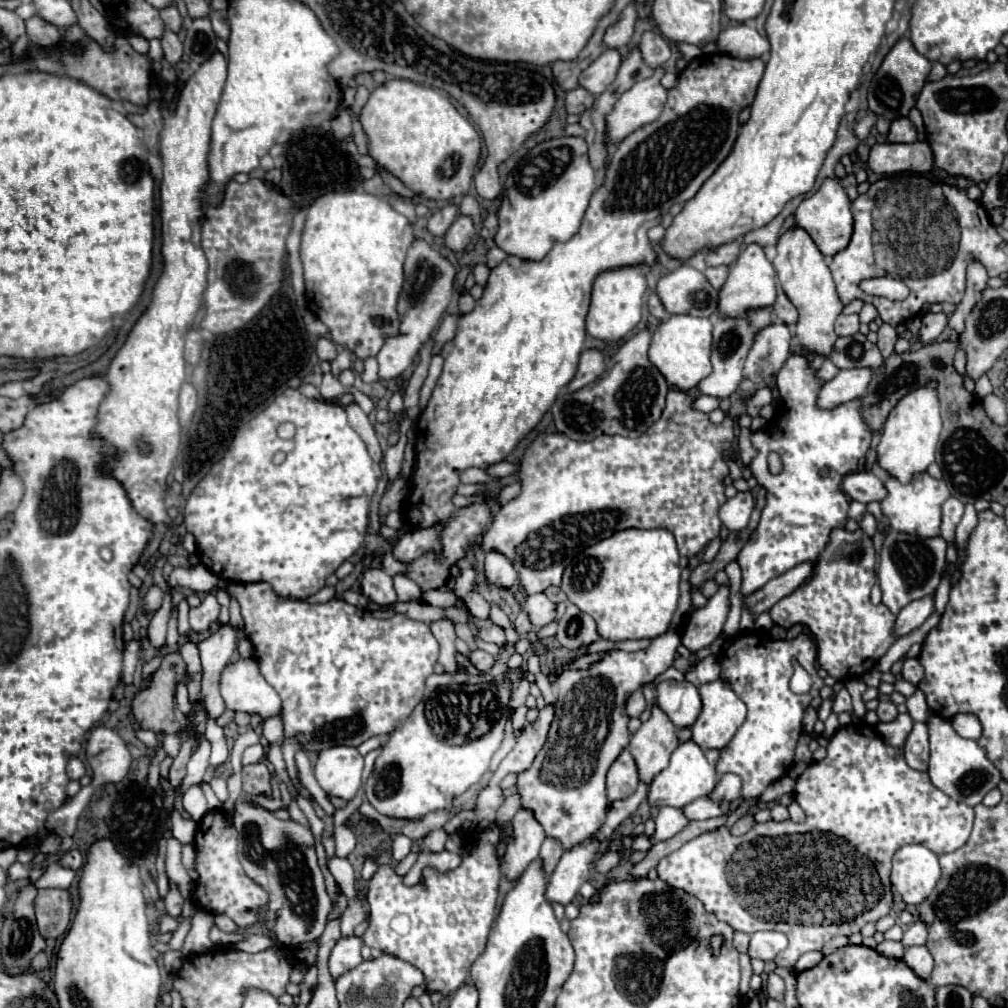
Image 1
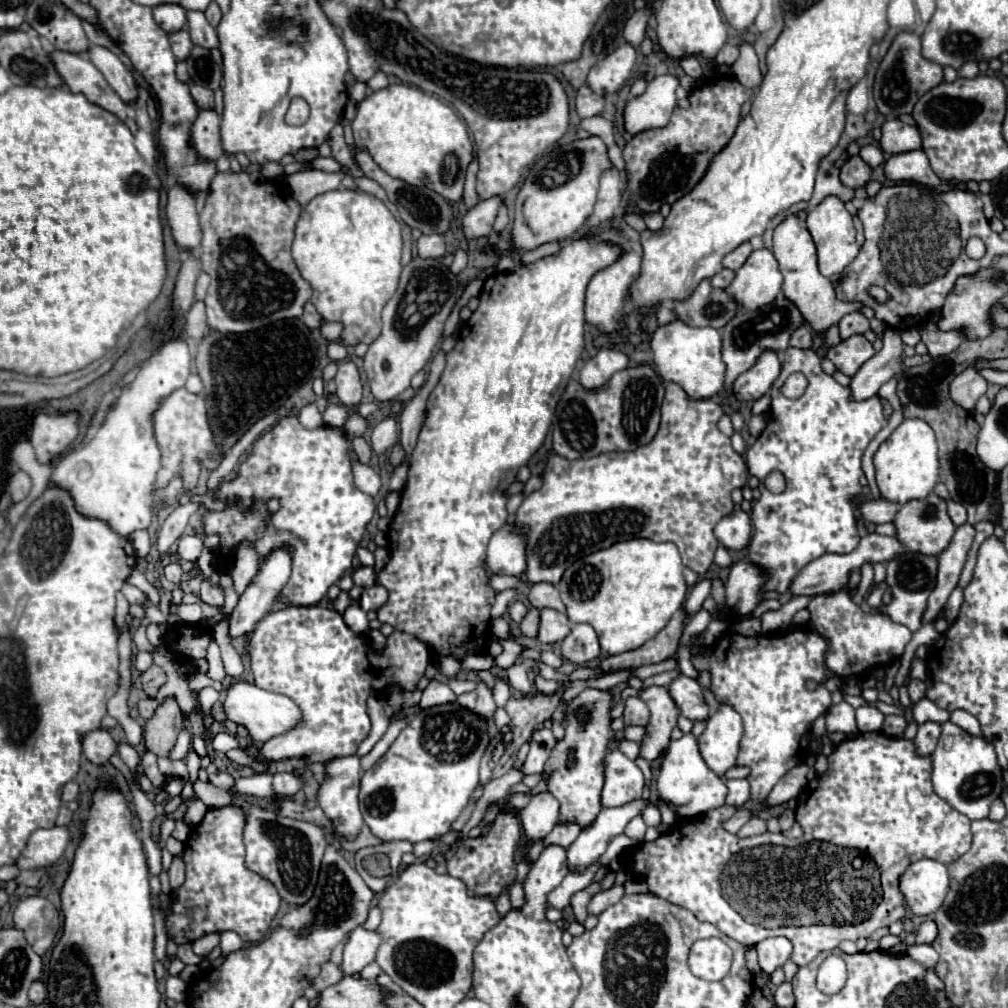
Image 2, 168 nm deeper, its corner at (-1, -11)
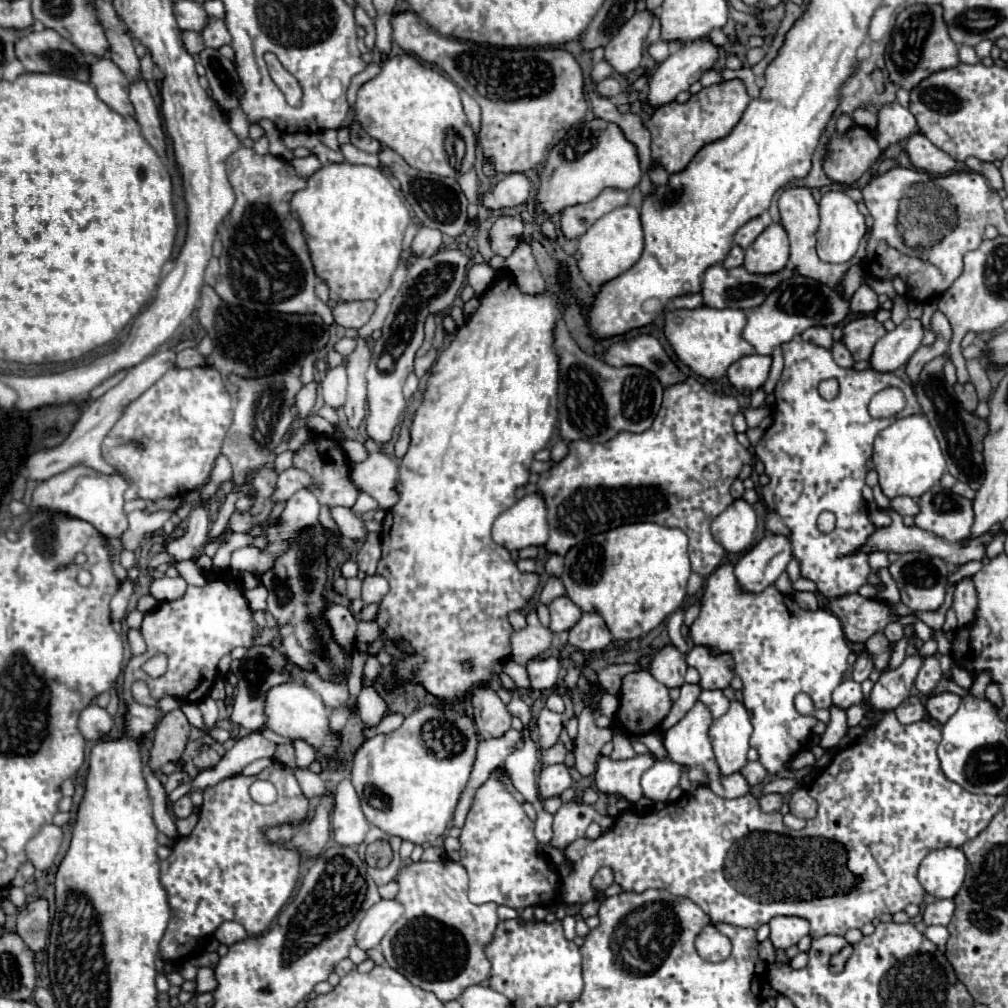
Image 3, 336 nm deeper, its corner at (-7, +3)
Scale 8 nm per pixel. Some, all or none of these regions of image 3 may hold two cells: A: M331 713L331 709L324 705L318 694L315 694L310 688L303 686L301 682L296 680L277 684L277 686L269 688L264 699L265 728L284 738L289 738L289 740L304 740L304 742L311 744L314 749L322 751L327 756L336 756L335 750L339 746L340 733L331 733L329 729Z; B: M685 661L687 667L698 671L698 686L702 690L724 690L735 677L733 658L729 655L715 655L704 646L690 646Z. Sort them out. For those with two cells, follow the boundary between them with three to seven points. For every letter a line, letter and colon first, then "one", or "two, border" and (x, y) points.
A: one
B: one

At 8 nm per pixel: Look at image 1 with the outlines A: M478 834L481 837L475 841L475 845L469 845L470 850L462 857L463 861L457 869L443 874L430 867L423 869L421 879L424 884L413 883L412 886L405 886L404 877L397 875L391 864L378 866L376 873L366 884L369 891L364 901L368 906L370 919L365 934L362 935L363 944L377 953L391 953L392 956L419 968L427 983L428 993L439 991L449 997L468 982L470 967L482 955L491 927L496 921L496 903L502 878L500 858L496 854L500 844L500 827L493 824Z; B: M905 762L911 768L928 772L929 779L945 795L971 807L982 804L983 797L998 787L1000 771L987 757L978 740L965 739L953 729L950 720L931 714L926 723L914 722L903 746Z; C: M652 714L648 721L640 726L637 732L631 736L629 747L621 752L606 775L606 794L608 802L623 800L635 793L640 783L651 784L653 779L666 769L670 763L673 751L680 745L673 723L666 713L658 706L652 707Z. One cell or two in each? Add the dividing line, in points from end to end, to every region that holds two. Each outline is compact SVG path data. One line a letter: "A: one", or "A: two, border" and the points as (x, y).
A: one
B: two, border (926, 723), (929, 743), (928, 771)
C: two, border (628, 748), (636, 764), (640, 782)

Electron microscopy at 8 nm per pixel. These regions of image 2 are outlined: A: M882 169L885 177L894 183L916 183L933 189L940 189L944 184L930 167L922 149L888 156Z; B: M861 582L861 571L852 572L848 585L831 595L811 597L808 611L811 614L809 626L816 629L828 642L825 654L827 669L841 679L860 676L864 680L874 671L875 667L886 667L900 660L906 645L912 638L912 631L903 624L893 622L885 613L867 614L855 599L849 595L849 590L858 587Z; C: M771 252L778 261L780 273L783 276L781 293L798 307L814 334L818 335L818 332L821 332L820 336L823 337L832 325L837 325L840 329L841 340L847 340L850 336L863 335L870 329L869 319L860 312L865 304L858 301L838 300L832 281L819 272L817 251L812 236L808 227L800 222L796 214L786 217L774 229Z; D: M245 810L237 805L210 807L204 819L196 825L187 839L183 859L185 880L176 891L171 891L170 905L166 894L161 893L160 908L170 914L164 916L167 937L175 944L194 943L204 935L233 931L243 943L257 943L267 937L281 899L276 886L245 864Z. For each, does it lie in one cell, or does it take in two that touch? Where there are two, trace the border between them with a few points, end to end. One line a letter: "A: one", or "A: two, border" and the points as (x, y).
A: one
B: one
C: two, border (859, 311), (849, 311), (837, 324)
D: one

